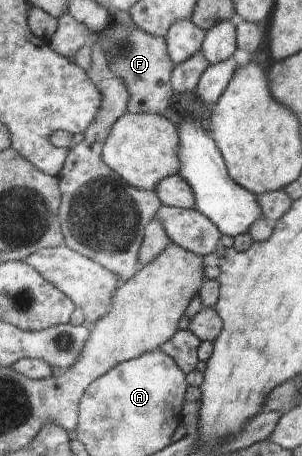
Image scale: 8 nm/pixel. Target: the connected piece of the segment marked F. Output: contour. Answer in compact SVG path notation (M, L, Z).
M111 22L104 29L91 33L90 39L100 44L110 60L110 70L126 85L129 112L161 114L166 111L175 98L170 80L175 65L169 57L164 37L146 34L137 26Z

